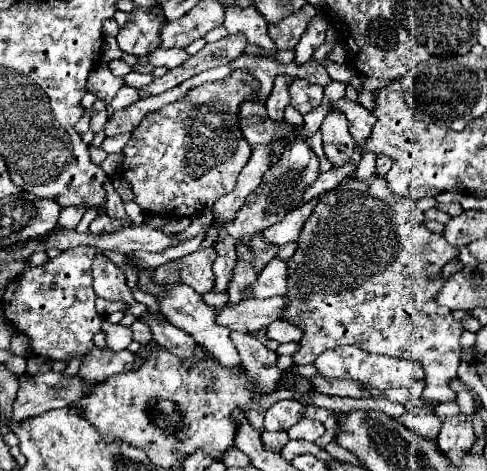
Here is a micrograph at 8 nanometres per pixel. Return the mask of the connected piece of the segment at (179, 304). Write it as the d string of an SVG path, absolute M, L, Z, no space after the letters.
M168 284L166 292L156 296L158 300L158 308L164 314L164 318L174 324L176 328L188 332L200 346L204 346L220 364L224 366L238 366L240 364L240 356L238 350L234 348L232 340L230 340L230 330L224 326L216 324L216 308L210 308L208 304L204 304L204 300L200 298L198 292L194 292L190 286L186 284Z

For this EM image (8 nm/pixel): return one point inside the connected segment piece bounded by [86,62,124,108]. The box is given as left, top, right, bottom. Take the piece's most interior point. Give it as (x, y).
(102, 83)

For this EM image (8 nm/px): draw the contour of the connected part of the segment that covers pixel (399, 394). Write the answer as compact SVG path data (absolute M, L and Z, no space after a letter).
M400 388L400 390L386 390L384 392L384 398L392 400L392 402L400 402L400 404L406 404L410 400L410 392L406 388Z

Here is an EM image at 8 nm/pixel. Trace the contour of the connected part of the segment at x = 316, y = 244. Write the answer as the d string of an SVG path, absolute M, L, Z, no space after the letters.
M378 174L372 176L372 178L368 178L368 180L360 180L356 176L348 176L336 188L324 192L318 198L316 210L312 212L312 216L308 216L308 220L306 220L300 236L298 236L298 250L288 260L288 292L286 292L288 304L284 308L282 320L288 320L288 322L296 324L304 332L304 336L302 336L302 340L298 344L296 354L292 356L294 358L294 364L314 364L314 360L324 350L334 348L334 346L342 346L342 344L356 344L364 352L370 352L370 354L384 354L384 356L392 356L392 358L414 358L414 360L418 360L424 366L424 372L426 372L426 390L424 390L424 396L426 398L434 398L438 402L450 402L450 400L456 398L456 394L448 388L448 384L456 376L456 370L458 370L458 364L460 364L460 344L458 344L458 340L460 340L460 336L462 336L464 330L462 330L462 324L456 318L452 318L450 310L444 308L444 306L438 306L438 302L434 300L436 292L442 286L442 278L436 278L436 280L428 282L428 276L436 276L436 272L440 272L444 264L448 264L450 260L456 260L458 258L458 248L454 248L452 244L448 244L442 234L430 232L418 220L418 216L414 214L412 206L408 206L408 204L410 204L410 200L400 198L400 196L394 196L394 192L390 192L386 180L382 176L378 176Z

